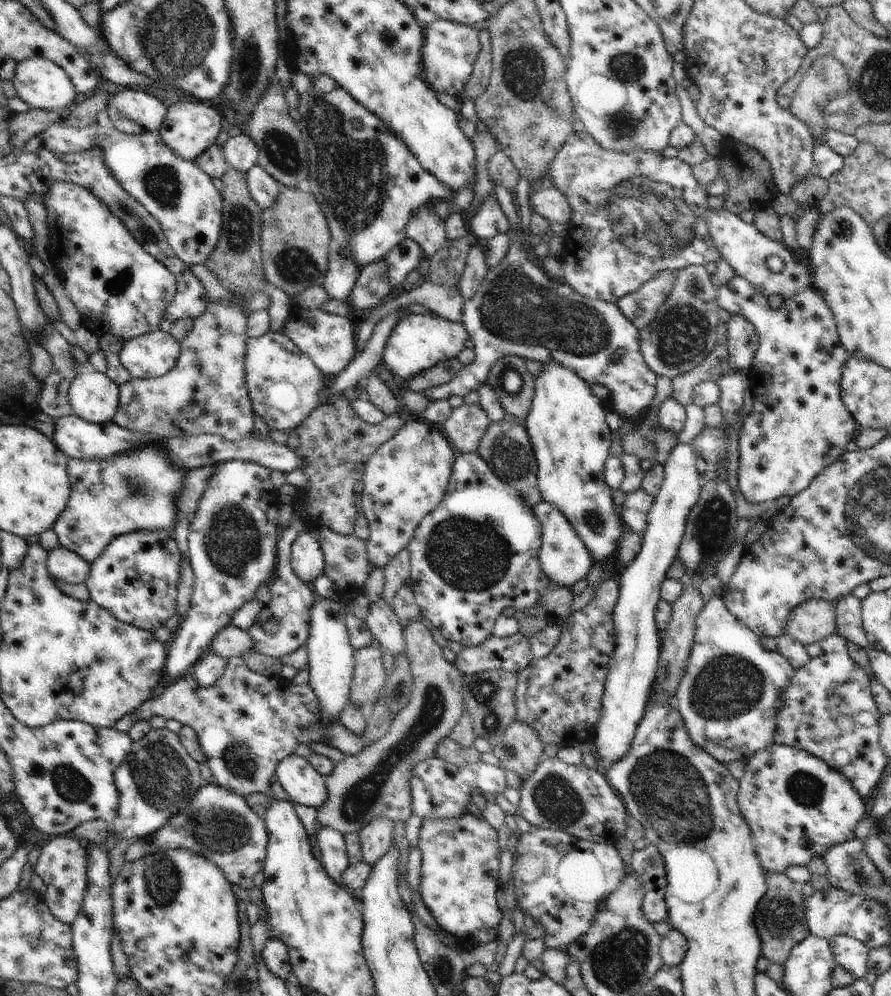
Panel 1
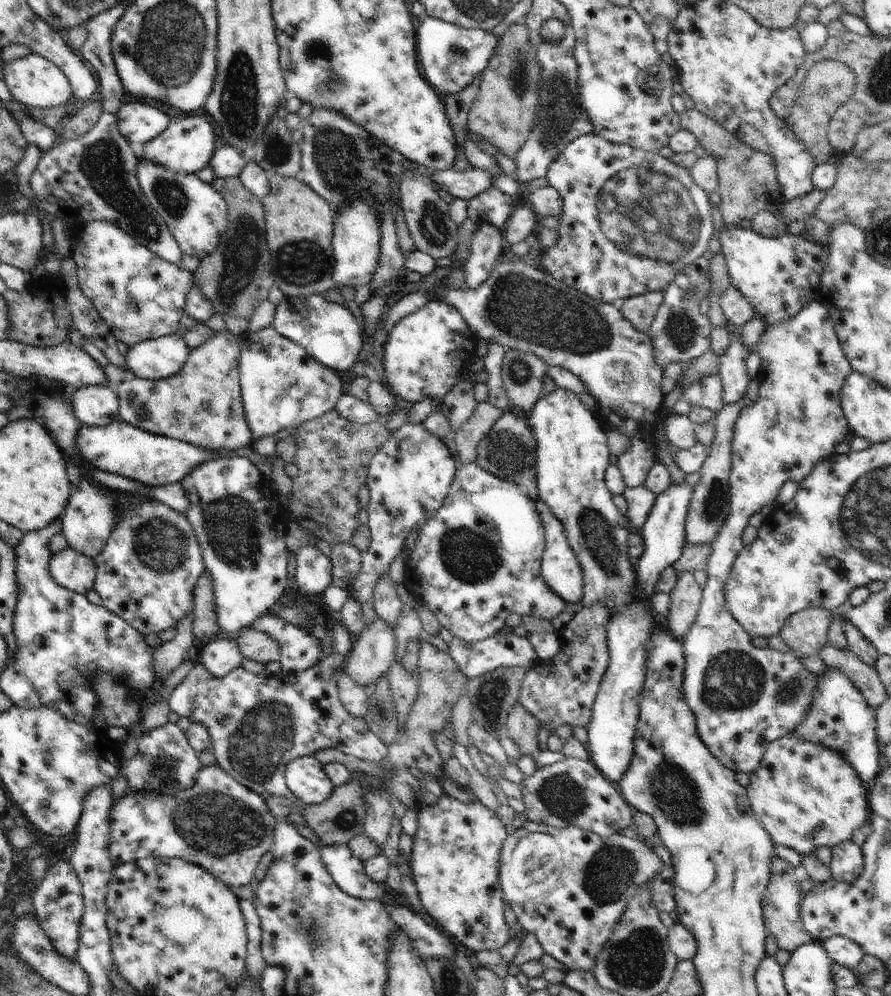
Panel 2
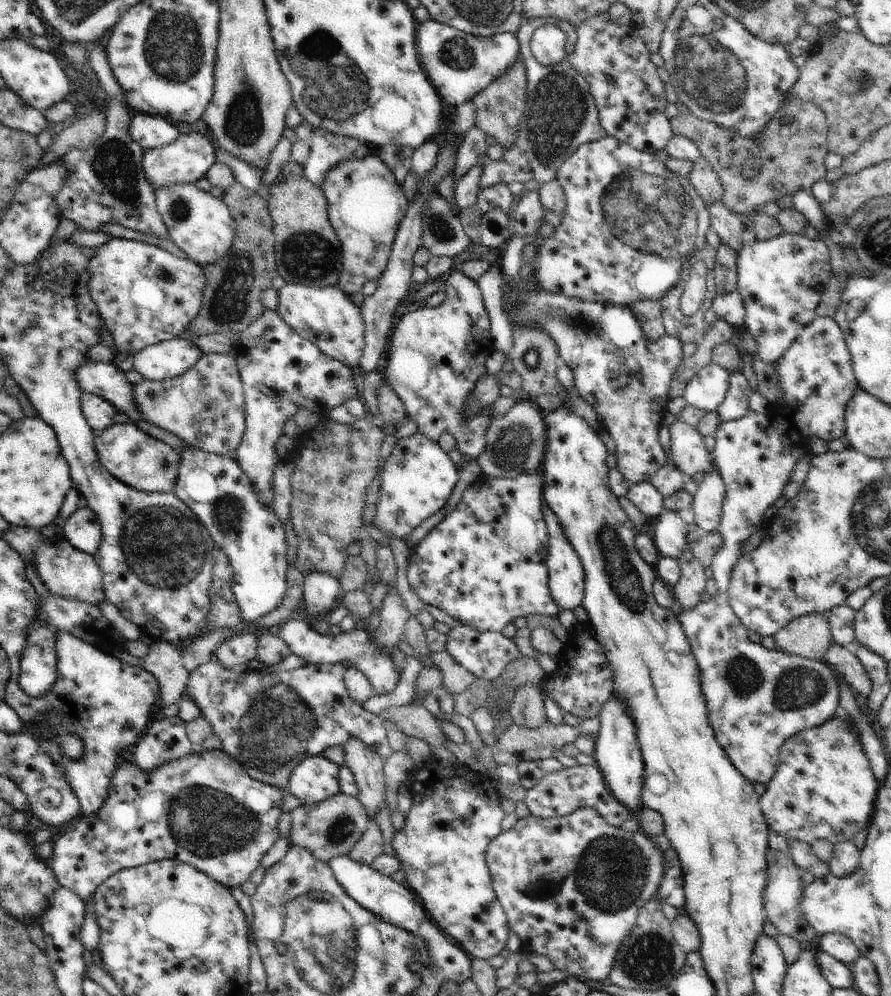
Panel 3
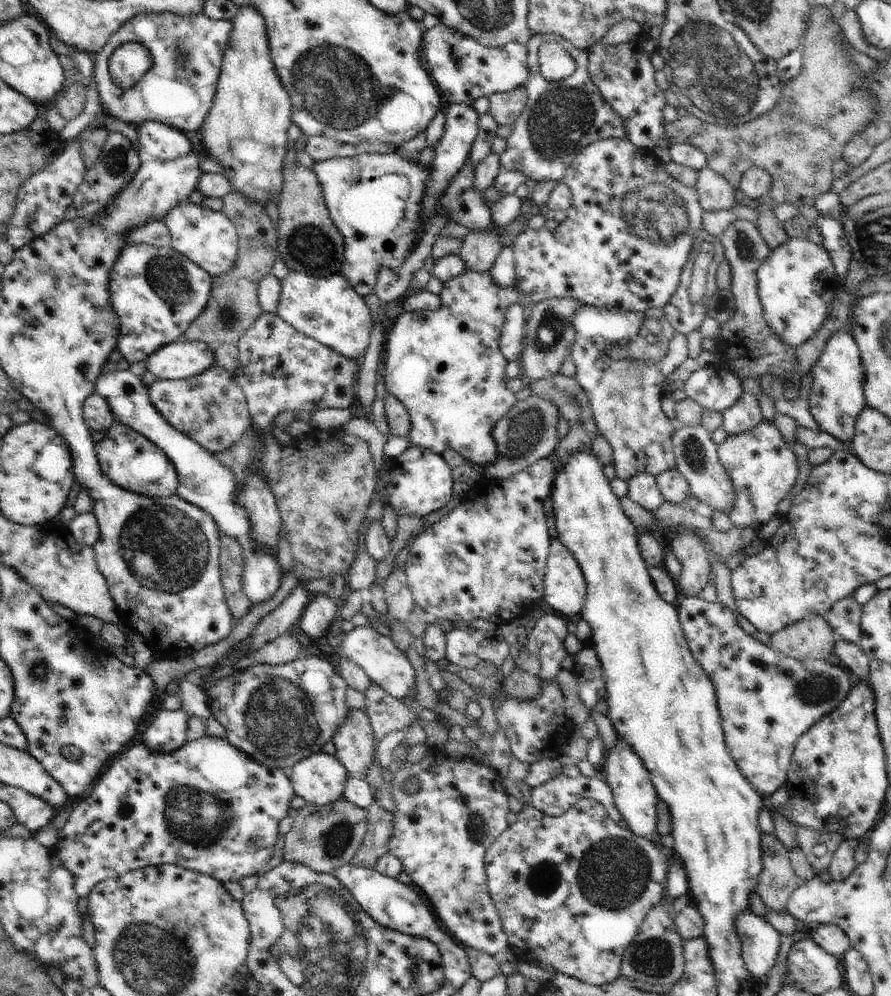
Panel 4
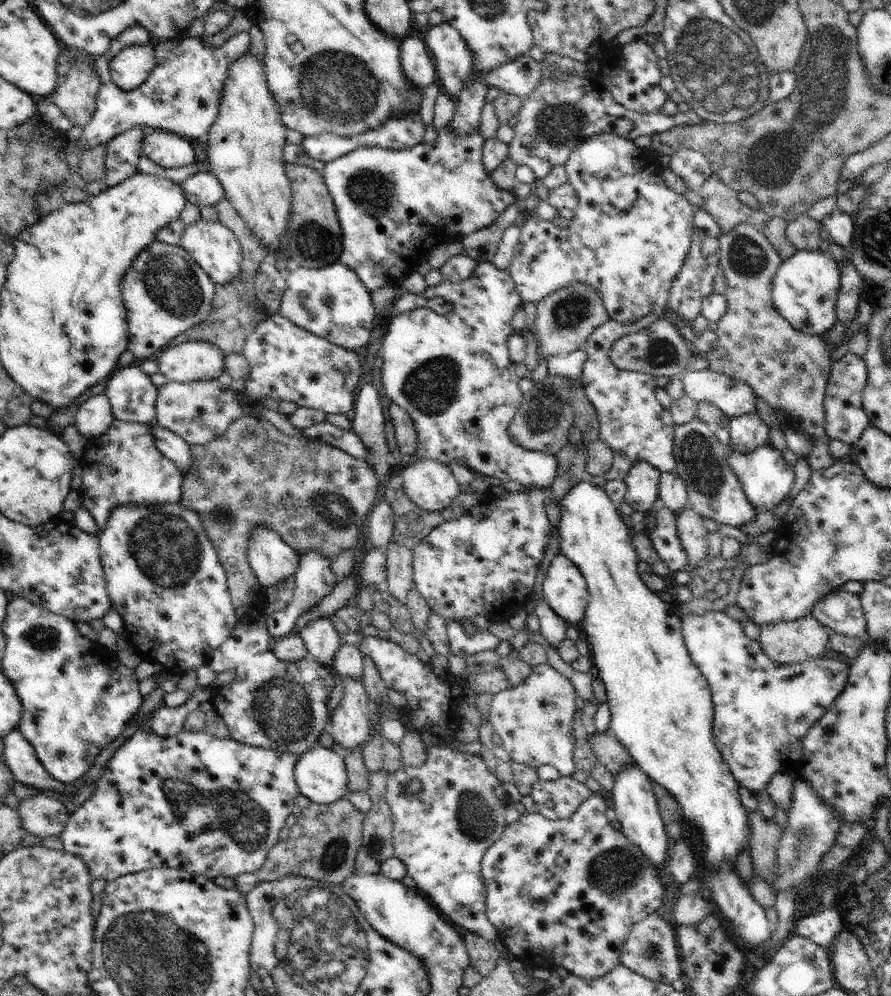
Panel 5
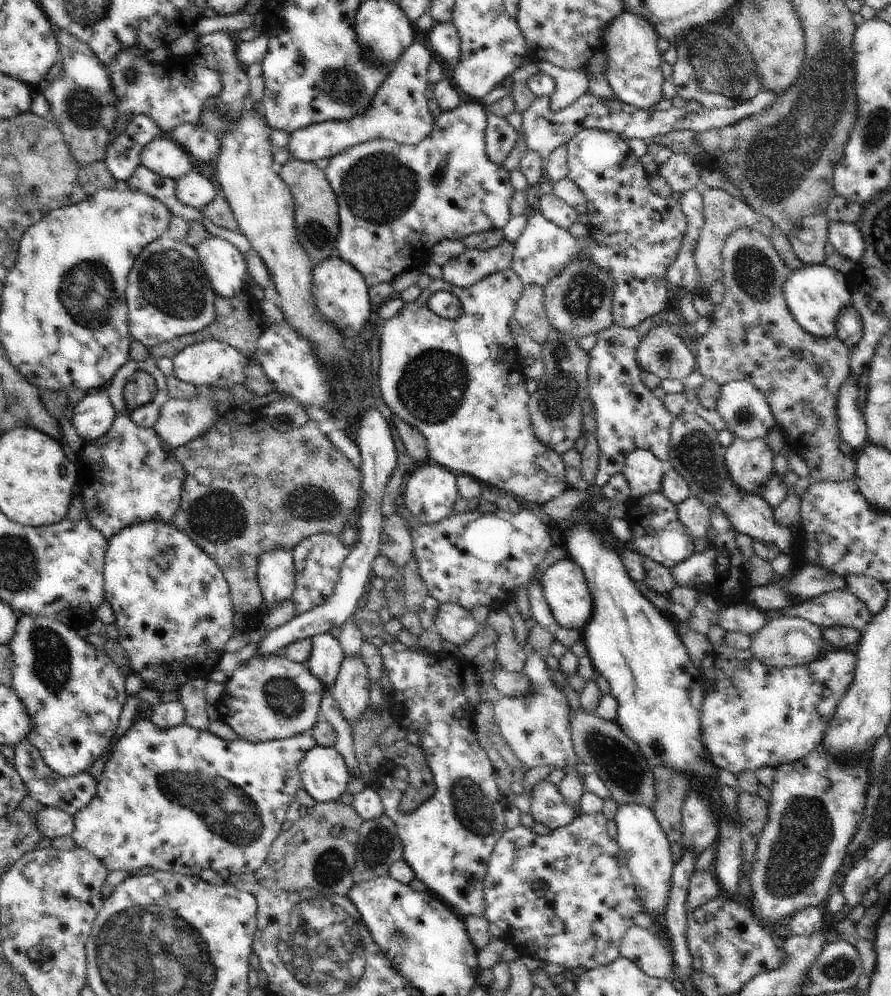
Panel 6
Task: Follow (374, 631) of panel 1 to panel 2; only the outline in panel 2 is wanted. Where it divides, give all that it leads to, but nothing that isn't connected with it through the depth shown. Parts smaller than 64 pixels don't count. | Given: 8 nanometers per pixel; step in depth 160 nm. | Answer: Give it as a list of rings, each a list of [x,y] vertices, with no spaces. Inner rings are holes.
[[[384,574],[376,584],[372,596],[376,616],[378,619],[384,620],[386,624],[390,624],[392,628],[395,628],[403,606],[400,596],[396,592],[396,585],[388,574]]]

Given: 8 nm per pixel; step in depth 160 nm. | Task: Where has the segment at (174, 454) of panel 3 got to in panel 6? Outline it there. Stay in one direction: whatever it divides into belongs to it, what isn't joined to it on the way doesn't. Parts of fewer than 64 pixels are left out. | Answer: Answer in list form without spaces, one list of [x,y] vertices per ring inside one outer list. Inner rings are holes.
[[[126,414],[117,416],[112,428],[106,434],[96,440],[85,442],[76,455],[74,463],[78,469],[78,484],[87,519],[107,541],[127,526],[137,523],[171,522],[181,503],[182,483],[186,473],[173,453],[163,448],[161,438],[153,428],[145,429],[137,426]]]

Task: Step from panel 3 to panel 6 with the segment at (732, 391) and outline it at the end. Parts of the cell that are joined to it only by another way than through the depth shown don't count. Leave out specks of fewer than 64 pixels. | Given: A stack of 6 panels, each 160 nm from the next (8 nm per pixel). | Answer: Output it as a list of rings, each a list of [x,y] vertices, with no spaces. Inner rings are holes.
[[[734,436],[733,443],[726,448],[725,463],[731,481],[745,493],[760,496],[761,487],[766,485],[773,474],[772,467],[773,452],[770,450],[766,439],[742,440]]]

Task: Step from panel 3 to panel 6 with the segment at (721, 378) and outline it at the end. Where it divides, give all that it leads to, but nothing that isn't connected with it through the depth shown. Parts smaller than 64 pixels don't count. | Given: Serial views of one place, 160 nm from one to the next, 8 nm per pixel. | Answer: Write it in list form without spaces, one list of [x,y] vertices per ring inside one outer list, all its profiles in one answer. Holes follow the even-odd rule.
[[[745,380],[730,381],[721,385],[715,410],[726,422],[727,430],[745,441],[766,439],[768,433],[778,426],[767,398],[756,386]]]

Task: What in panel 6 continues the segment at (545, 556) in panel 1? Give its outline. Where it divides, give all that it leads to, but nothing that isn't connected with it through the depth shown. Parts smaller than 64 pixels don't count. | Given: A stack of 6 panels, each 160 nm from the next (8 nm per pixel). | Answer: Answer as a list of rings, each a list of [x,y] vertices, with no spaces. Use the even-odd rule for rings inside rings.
[[[568,557],[554,563],[541,576],[544,598],[547,598],[554,620],[560,627],[583,632],[591,619],[594,603],[585,574],[578,563]]]

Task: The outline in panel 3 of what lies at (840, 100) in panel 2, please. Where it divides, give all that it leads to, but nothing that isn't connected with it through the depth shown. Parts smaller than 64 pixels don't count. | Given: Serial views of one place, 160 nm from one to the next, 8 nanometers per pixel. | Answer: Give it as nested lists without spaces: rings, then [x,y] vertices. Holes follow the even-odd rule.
[[[792,98],[792,100],[785,100],[781,108],[776,112],[776,115],[768,126],[764,128],[764,134],[756,140],[752,138],[744,138],[736,134],[734,130],[728,130],[718,126],[716,123],[707,122],[701,118],[697,118],[694,114],[679,114],[672,121],[672,133],[675,136],[686,136],[698,146],[703,157],[712,169],[718,174],[720,182],[724,188],[724,195],[722,196],[722,204],[730,212],[734,214],[742,214],[753,219],[754,216],[761,210],[768,202],[777,202],[780,198],[786,195],[794,197],[794,194],[804,188],[804,190],[811,190],[812,186],[820,180],[820,178],[827,177],[830,172],[824,165],[825,158],[829,152],[828,143],[828,125],[827,116],[816,102],[803,100],[802,98]],[[757,157],[760,161],[760,172],[754,180],[744,178],[742,176],[742,168],[748,159]]]

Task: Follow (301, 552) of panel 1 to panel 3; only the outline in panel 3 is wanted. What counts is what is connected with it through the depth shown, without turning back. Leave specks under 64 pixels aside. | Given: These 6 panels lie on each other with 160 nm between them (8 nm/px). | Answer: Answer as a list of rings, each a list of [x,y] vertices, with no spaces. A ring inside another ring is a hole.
[[[315,571],[302,577],[304,579],[302,600],[304,605],[306,604],[308,616],[327,618],[330,610],[340,599],[339,579],[334,578],[332,574]]]

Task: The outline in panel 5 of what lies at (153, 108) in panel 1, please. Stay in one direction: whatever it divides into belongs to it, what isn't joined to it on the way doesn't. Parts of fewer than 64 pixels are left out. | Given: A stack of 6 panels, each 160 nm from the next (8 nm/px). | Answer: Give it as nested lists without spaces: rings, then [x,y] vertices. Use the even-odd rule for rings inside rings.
[[[149,130],[142,140],[141,152],[164,169],[182,168],[196,161],[188,139],[166,130]]]

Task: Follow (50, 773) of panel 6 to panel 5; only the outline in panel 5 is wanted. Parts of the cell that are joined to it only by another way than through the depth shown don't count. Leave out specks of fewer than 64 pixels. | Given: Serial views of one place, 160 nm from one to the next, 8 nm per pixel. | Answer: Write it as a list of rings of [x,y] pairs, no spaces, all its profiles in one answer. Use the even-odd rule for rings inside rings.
[[[14,728],[7,736],[2,738],[4,746],[3,762],[10,768],[14,779],[26,786],[37,790],[52,790],[62,794],[59,801],[65,803],[74,800],[79,790],[74,783],[62,784],[47,774],[44,766],[40,764],[34,748],[22,737],[18,728]]]

